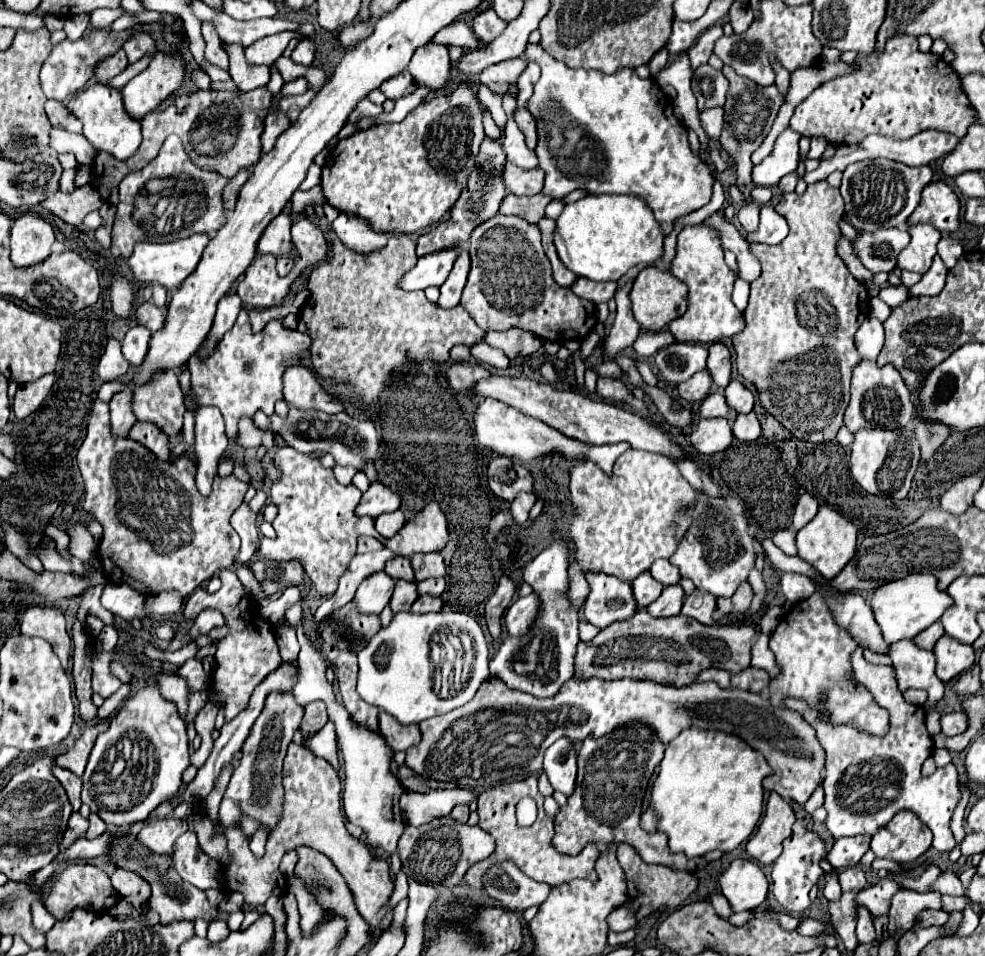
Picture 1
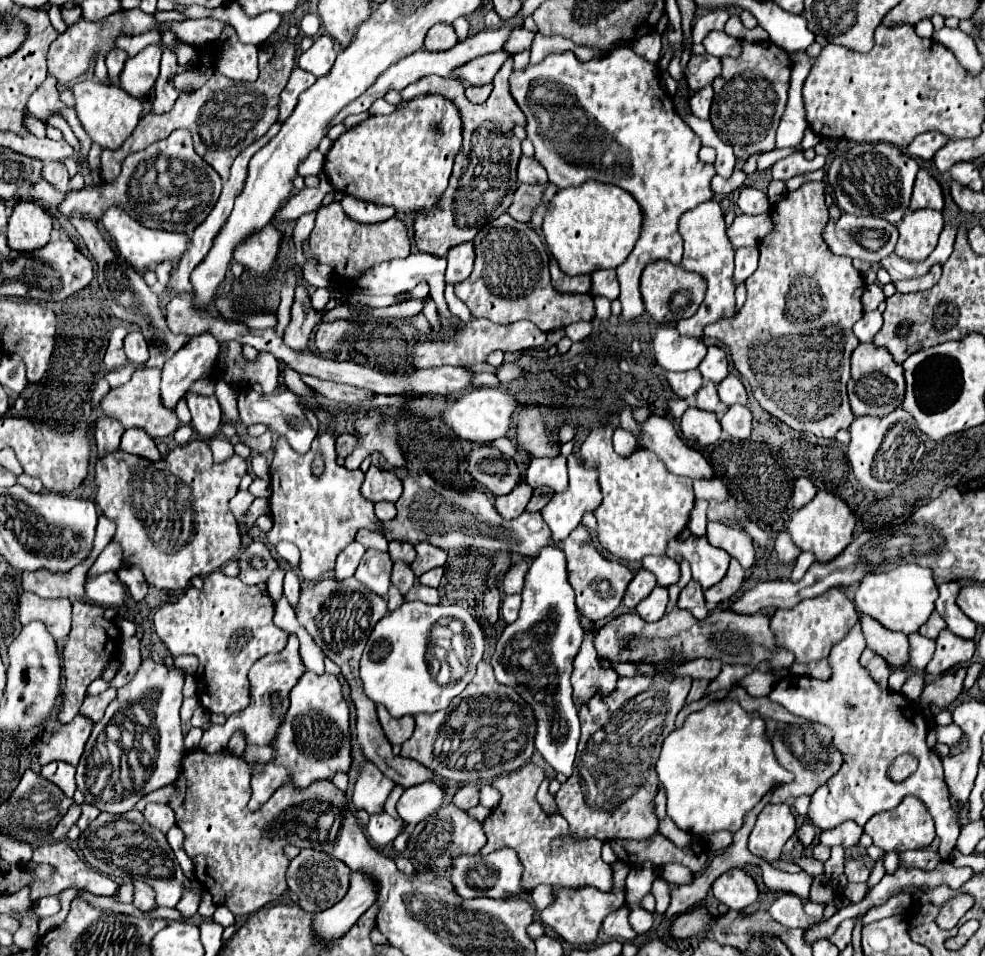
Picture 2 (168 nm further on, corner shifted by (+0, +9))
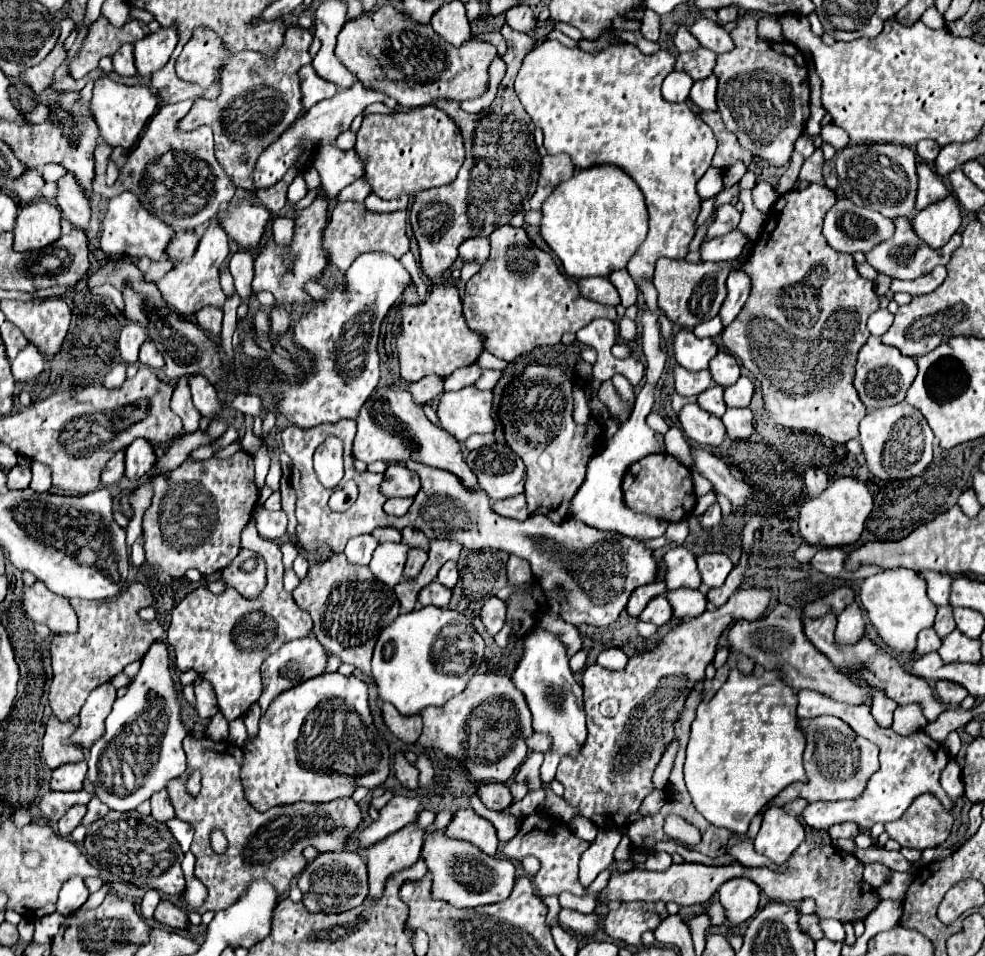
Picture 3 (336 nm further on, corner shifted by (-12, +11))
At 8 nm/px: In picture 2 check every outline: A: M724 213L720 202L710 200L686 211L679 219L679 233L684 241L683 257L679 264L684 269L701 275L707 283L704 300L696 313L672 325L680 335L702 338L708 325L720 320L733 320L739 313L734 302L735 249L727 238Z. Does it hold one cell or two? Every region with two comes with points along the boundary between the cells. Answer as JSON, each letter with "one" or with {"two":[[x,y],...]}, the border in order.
{"A":"one"}

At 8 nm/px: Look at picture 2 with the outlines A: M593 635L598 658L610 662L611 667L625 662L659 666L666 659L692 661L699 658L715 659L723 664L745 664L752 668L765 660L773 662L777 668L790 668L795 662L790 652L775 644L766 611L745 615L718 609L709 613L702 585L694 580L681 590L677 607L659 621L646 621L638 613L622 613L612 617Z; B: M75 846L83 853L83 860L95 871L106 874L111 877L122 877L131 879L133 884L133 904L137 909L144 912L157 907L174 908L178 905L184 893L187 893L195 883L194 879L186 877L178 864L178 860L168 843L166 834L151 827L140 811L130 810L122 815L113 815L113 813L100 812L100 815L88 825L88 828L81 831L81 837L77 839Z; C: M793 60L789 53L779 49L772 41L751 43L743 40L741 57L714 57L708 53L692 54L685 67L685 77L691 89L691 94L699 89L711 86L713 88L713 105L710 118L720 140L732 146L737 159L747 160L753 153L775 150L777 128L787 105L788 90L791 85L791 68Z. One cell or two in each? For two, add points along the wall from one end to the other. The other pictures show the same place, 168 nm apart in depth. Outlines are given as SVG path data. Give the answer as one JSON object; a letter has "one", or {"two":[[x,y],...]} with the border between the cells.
{"A":{"two":[[676,607],[685,608],[701,619],[709,614]]},"B":{"two":[[131,879],[133,877],[142,879],[153,888],[155,905]]},"C":{"two":[[721,58],[721,70],[712,85]]}}

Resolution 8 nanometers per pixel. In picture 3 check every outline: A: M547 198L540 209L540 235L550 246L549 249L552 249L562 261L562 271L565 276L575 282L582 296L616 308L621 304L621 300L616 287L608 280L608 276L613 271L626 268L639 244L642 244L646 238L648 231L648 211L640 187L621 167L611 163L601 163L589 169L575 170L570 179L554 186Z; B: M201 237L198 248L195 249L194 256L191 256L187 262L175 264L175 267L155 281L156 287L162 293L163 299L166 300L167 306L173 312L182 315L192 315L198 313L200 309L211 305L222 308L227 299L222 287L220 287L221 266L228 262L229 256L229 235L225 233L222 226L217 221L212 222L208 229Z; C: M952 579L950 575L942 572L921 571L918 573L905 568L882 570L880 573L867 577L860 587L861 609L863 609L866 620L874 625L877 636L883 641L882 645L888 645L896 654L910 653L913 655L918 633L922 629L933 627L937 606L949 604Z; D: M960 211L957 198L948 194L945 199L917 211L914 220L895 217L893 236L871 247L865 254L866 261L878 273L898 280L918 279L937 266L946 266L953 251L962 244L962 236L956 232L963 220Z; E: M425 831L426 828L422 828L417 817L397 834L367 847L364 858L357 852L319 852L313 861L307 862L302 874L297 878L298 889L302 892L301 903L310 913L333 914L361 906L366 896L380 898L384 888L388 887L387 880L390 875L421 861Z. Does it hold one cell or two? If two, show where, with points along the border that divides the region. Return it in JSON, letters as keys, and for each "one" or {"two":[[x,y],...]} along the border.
{"A":{"two":[[607,278],[594,275],[578,279],[575,282]]},"B":"one","C":{"two":[[919,573],[925,580],[926,594],[929,600],[937,605]]},"D":{"two":[[911,220],[913,230],[927,244],[934,248],[945,244],[957,232]]},"E":{"two":[[364,857],[367,876],[369,895]]}}

